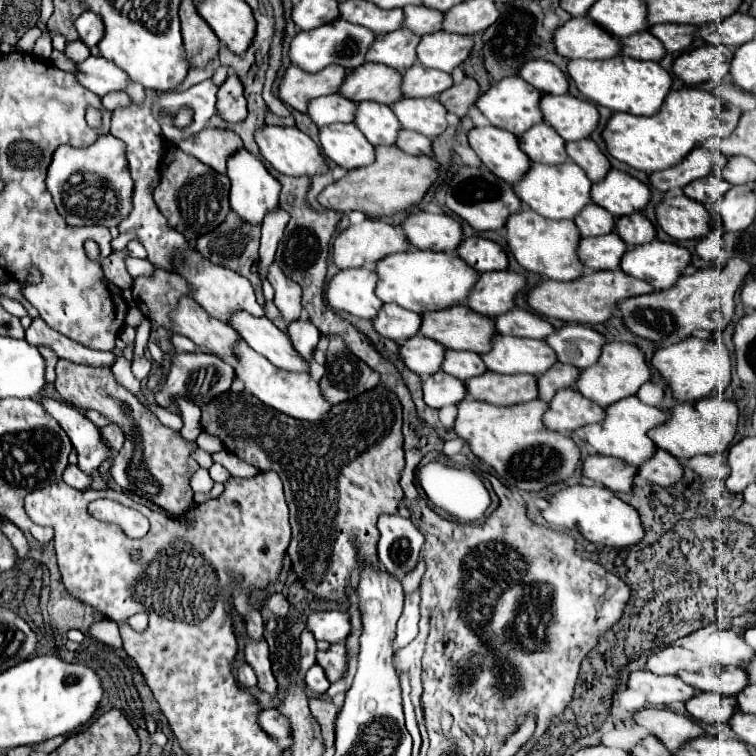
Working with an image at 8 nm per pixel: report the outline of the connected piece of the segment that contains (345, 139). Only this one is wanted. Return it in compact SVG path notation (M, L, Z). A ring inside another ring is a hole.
M354 123L322 127L320 145L324 155L344 169L358 169L370 165L376 159L374 145Z

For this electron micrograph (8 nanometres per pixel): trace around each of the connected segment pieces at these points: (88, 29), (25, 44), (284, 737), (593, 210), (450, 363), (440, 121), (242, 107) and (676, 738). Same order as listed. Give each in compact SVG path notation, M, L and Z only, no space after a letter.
M86 11L76 19L76 29L80 33L80 39L88 45L88 47L96 47L102 39L104 39L104 21L98 13Z
M29 29L17 43L17 50L23 53L33 51L36 40L39 38L39 29Z
M266 709L260 713L260 725L266 733L278 741L284 741L284 747L292 745L292 727L290 721L278 709Z
M590 203L586 209L582 209L582 215L578 215L574 221L582 237L600 237L614 231L616 217L612 213L606 213L606 209L602 209L600 205Z
M448 349L444 365L442 365L442 371L466 381L470 377L478 377L478 375L486 373L486 365L482 363L478 353Z
M402 99L392 105L402 129L426 133L426 137L438 137L448 127L446 107L436 99Z
M230 73L228 79L218 87L216 97L218 97L216 109L226 123L240 123L246 119L248 109L246 109L246 99L244 99L244 87L238 75Z
M642 709L634 715L634 721L650 729L672 753L678 751L686 741L704 735L698 723L668 709Z

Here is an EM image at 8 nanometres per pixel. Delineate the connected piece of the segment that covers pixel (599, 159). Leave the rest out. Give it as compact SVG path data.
M592 139L566 143L566 153L574 163L578 163L586 171L586 175L592 183L602 181L606 177L606 173L610 171L608 157L600 151L600 147Z

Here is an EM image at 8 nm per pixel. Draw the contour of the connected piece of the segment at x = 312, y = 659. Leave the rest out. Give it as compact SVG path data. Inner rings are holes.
M304 631L300 635L300 669L302 673L306 673L308 667L312 667L316 663L316 639L312 635L312 631Z

